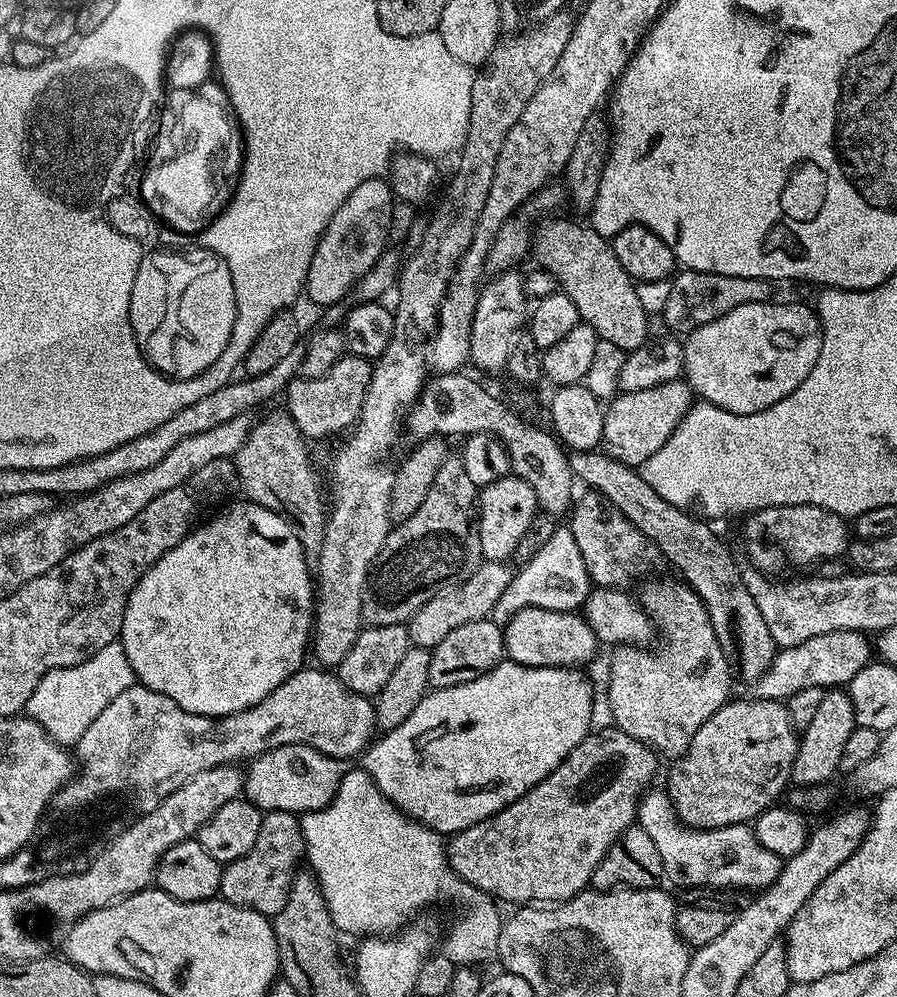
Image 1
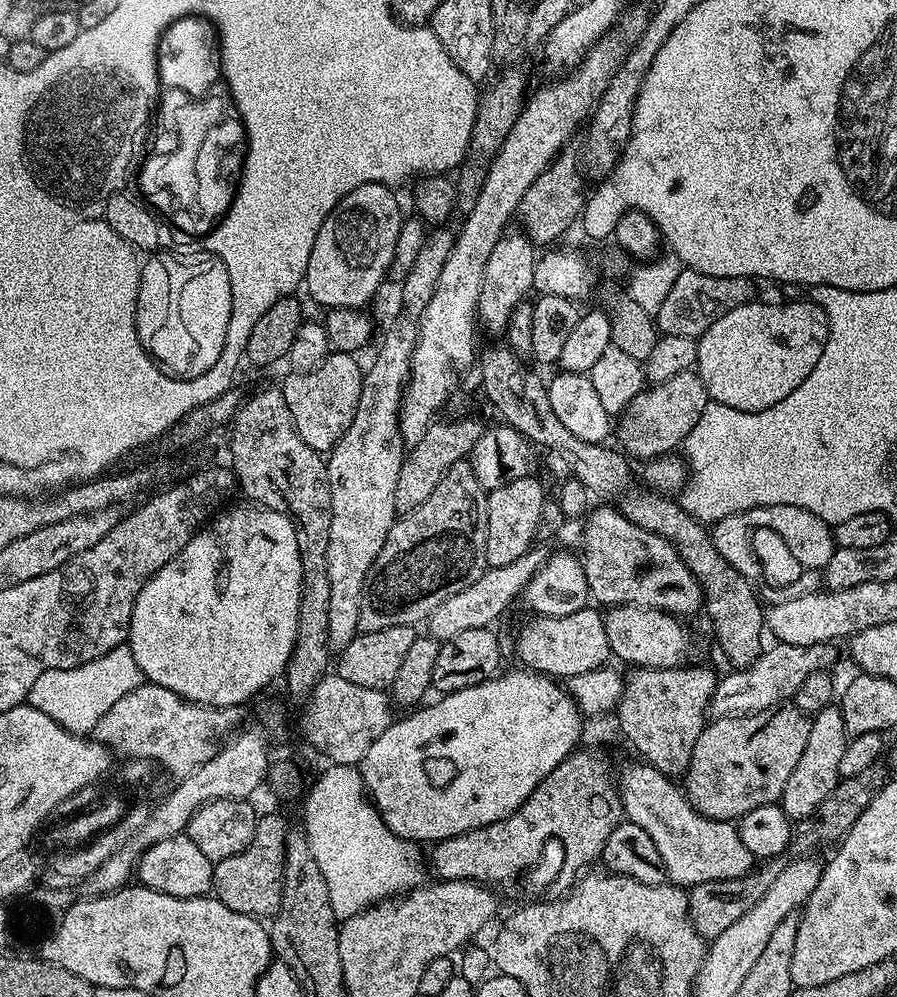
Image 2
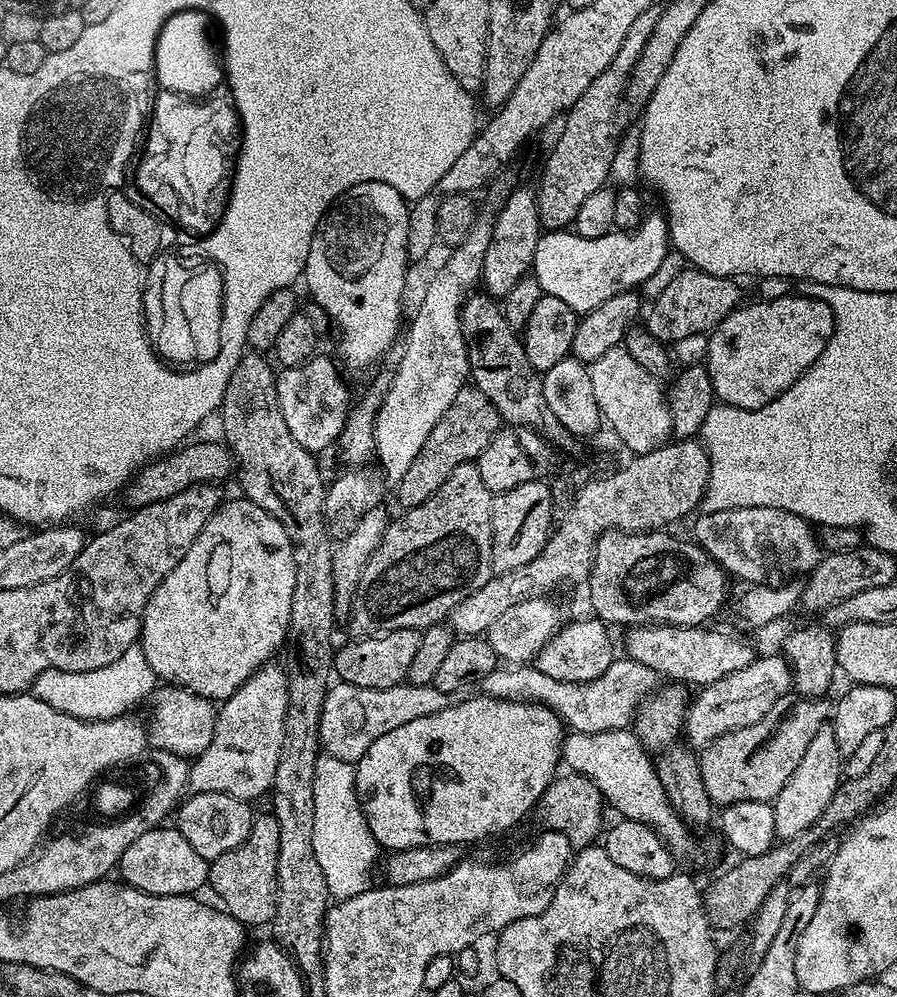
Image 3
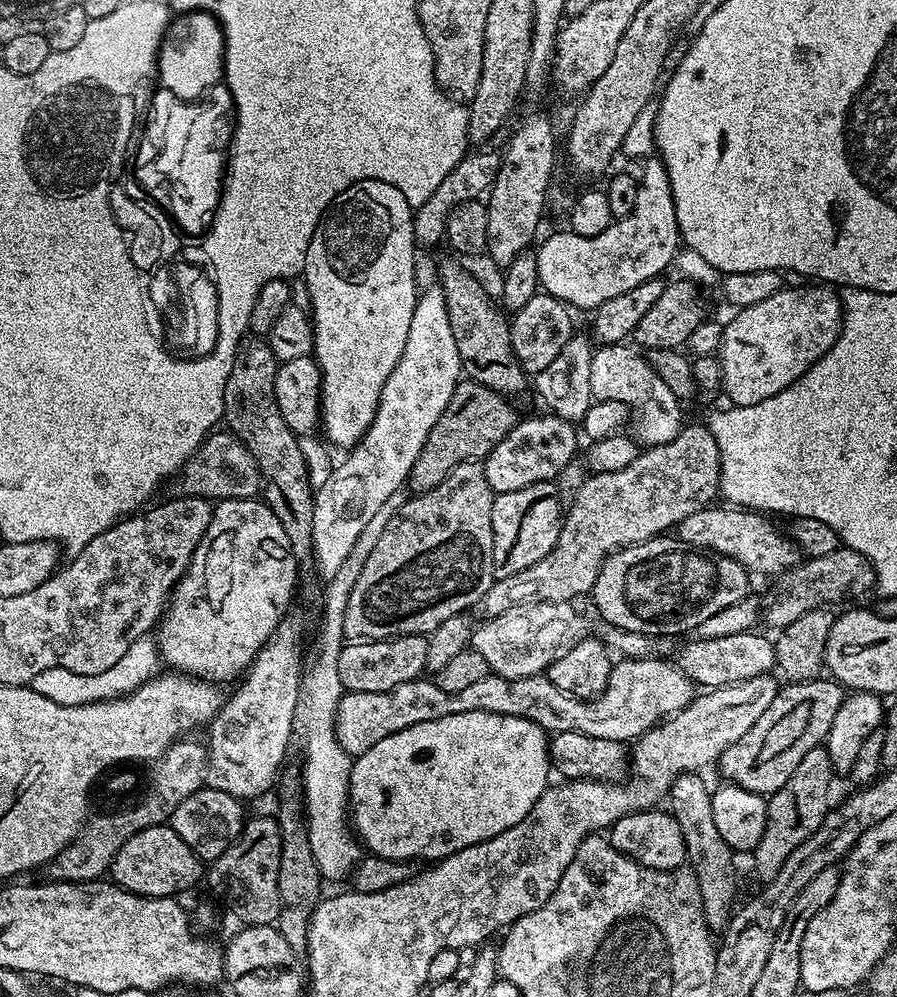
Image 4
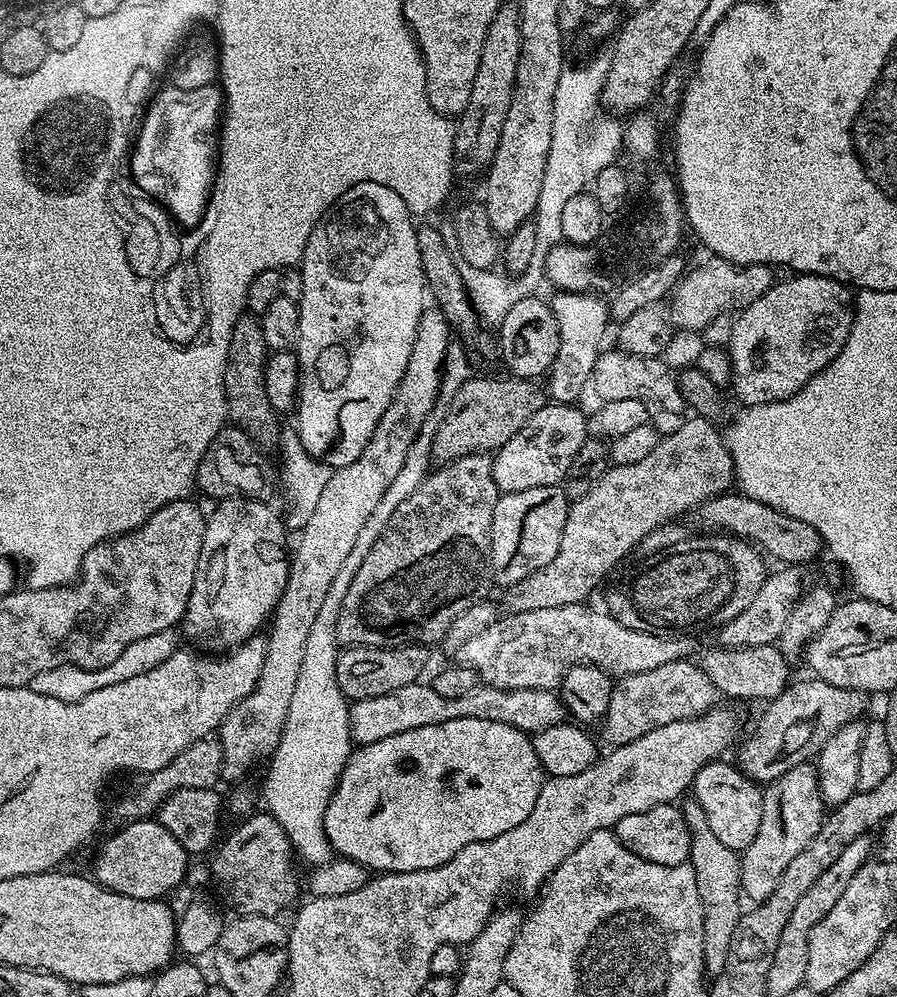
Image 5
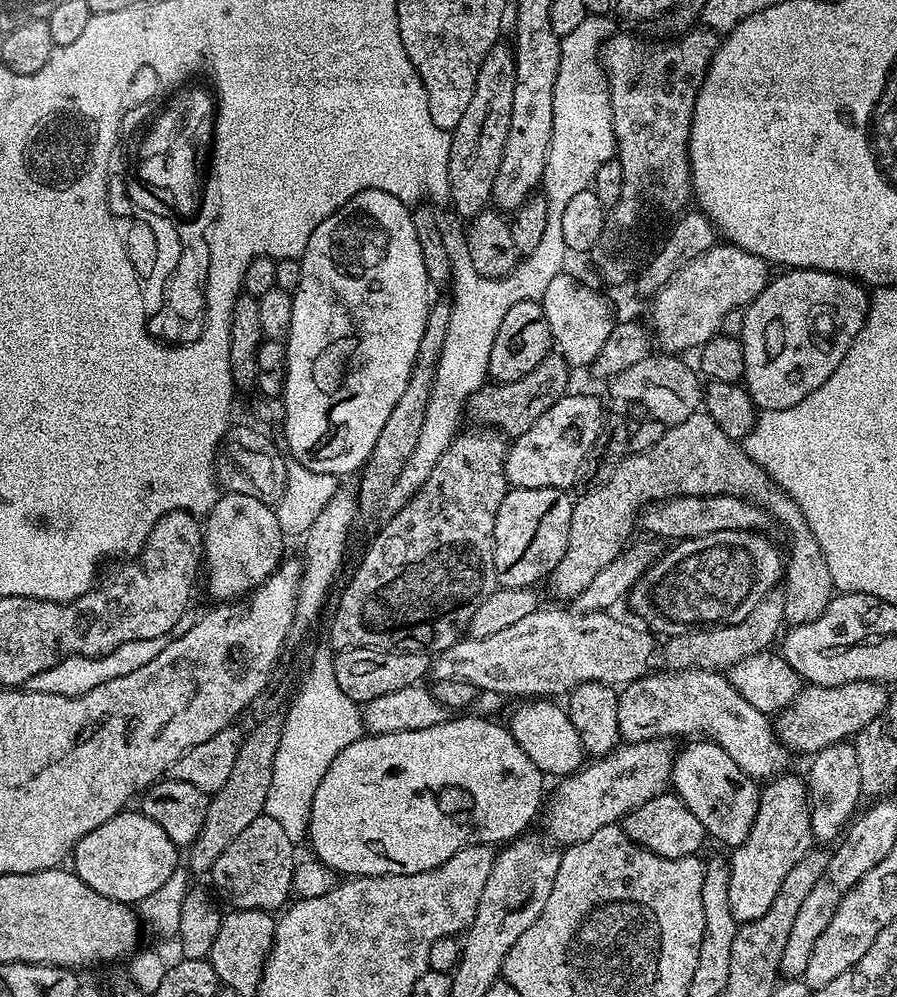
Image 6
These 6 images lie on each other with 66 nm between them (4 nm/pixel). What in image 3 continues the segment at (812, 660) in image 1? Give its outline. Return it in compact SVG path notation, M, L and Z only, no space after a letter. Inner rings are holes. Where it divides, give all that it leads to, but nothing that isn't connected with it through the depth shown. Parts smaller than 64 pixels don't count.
M783 655L763 656L752 660L750 666L742 666L742 670L734 670L734 674L726 674L726 678L718 678L718 682L703 685L697 691L700 692L697 696L695 693L688 708L688 717L684 720L683 730L686 740L688 736L687 743L693 749L702 750L722 734L758 722L770 711L778 698L793 691L794 673Z

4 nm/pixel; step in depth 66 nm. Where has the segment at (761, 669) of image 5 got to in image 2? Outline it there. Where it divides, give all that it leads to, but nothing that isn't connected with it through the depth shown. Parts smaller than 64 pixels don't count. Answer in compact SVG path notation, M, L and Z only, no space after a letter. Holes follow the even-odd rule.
M618 604L609 607L603 613L604 625L606 626L606 640L610 642L610 650L615 659L625 660L636 668L679 668L685 663L684 660L692 652L692 636L683 628L681 621L670 612L659 612L653 608L638 608Z

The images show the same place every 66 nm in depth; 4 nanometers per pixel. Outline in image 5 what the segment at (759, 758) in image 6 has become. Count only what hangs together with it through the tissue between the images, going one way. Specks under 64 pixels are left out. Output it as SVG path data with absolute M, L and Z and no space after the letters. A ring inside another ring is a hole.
M691 659L666 662L666 666L622 676L613 683L608 715L602 721L602 729L609 745L634 742L634 738L642 738L642 734L650 734L650 730L658 730L658 726L701 716L717 700L717 690L699 663Z

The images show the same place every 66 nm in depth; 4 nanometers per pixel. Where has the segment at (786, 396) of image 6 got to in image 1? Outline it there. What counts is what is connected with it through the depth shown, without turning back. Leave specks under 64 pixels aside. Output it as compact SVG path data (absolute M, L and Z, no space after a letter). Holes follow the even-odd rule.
M772 303L738 306L738 310L730 310L730 314L722 314L722 318L714 318L714 322L706 322L706 326L687 333L683 341L682 376L703 403L730 410L730 414L758 414L758 410L766 410L774 402L782 402L786 394L798 390L806 374L814 370L814 362L818 362L822 350L820 317L809 305L807 308L804 304Z

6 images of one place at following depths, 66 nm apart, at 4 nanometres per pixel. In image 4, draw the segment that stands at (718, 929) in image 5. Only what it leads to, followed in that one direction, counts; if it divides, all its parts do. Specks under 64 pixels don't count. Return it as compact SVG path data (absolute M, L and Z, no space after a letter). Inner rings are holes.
M683 772L670 786L666 797L667 811L672 813L678 830L686 842L686 864L698 878L698 890L702 894L702 910L709 929L723 930L732 918L736 900L736 860L734 850L718 834L714 823L712 792L704 785L703 775L694 772Z

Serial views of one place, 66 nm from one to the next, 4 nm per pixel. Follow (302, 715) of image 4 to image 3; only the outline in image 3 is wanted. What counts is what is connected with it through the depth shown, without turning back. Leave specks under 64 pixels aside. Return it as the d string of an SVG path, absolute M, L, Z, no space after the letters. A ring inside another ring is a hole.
M327 754L321 755L314 770L314 854L318 857L318 866L322 866L322 874L326 874L328 895L337 901L367 892L373 883L372 867L375 866L376 859L382 856L382 849L366 822L360 798L356 795L355 767L349 761Z

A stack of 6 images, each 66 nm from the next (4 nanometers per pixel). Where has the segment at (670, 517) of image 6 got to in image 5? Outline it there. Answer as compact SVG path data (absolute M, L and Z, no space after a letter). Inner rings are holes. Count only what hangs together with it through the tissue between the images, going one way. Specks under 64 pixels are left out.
M729 490L723 496L715 496L699 504L694 510L694 517L704 530L721 530L732 536L753 542L757 549L763 550L769 557L780 560L784 566L805 566L819 552L825 551L824 540L810 526L810 522L802 522L798 518L786 515L769 504L758 502L736 490Z

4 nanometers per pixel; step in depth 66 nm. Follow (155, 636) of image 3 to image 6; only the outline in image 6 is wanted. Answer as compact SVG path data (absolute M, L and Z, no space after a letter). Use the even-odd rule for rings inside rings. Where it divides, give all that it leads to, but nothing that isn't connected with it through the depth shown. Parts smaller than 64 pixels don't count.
M224 492L207 512L202 527L202 568L204 572L208 571L208 592L213 601L232 602L247 597L282 563L286 536L280 531L276 510L271 503L264 503L250 494Z

